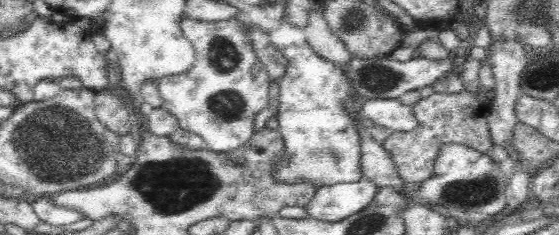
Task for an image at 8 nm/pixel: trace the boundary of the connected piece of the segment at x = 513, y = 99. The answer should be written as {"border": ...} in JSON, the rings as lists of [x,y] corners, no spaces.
{"border":[[[516,39],[497,40],[496,42],[492,40],[485,49],[487,51],[487,61],[490,63],[493,76],[495,77],[493,87],[495,96],[490,101],[490,109],[487,115],[489,134],[491,135],[491,140],[496,145],[506,145],[506,143],[511,143],[510,135],[512,135],[512,129],[514,129],[517,121],[515,107],[520,96],[522,72],[526,69],[529,62],[528,54],[525,52],[524,46]]]}

